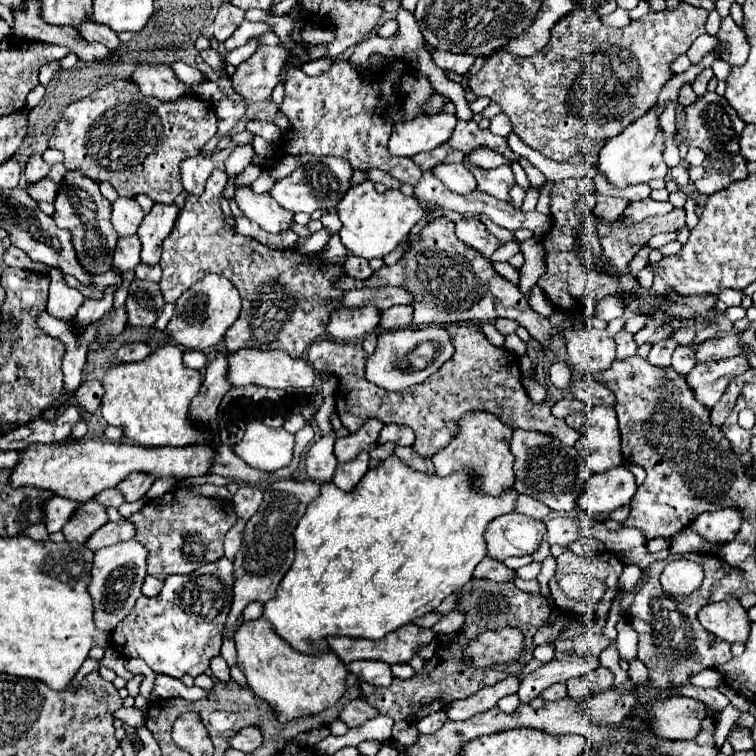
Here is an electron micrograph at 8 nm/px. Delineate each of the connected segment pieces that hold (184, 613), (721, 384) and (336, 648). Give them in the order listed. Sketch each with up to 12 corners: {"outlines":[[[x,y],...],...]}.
{"outlines":[[[225,556],[169,576],[111,632],[123,658],[197,678],[231,610]],[[745,354],[701,362],[691,390],[713,408],[727,384],[745,370]],[[413,624],[381,640],[327,638],[341,662],[409,662],[435,638]]]}

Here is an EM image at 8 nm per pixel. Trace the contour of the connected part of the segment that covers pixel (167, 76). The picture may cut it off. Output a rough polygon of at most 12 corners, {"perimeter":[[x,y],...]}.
{"perimeter":[[137,64],[133,82],[163,102],[195,96],[167,64]]}

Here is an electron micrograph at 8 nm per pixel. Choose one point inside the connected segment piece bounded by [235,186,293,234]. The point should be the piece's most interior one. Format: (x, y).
(261, 208)

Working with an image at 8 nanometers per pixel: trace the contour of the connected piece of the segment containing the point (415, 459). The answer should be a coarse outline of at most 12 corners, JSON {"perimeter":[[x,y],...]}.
{"perimeter":[[395,446],[407,466],[433,474],[431,458],[415,454],[413,446]]}

